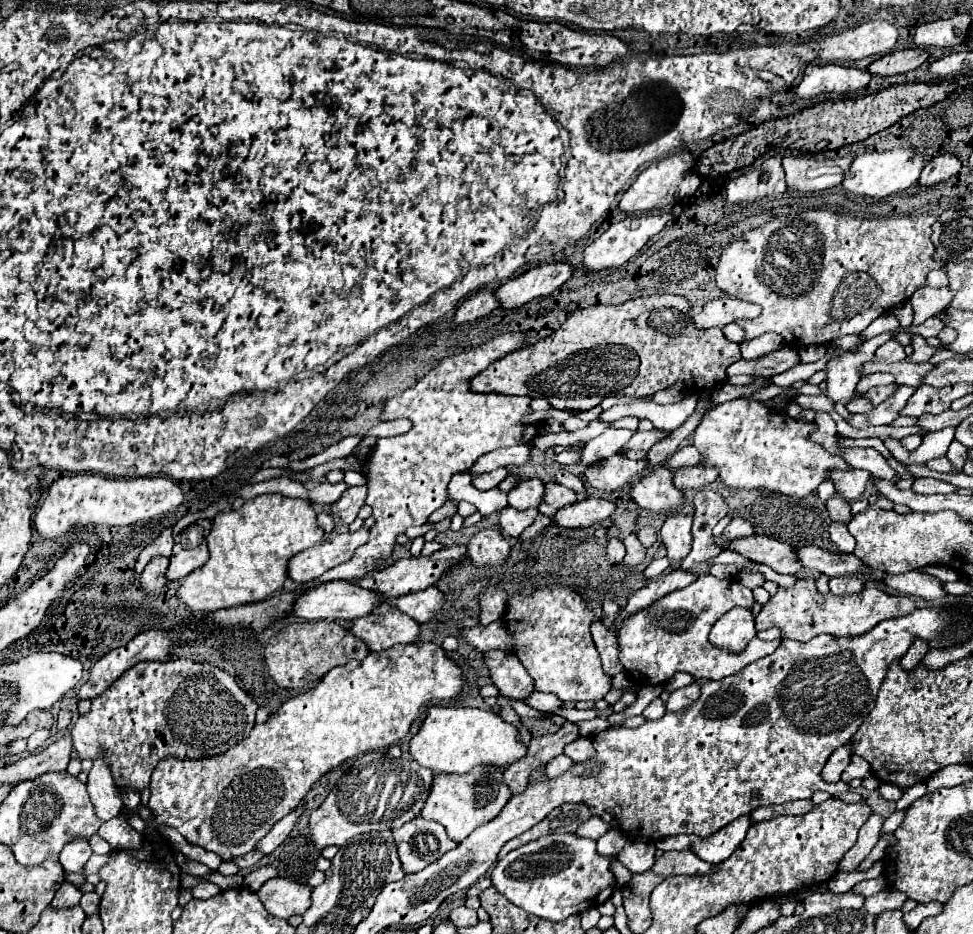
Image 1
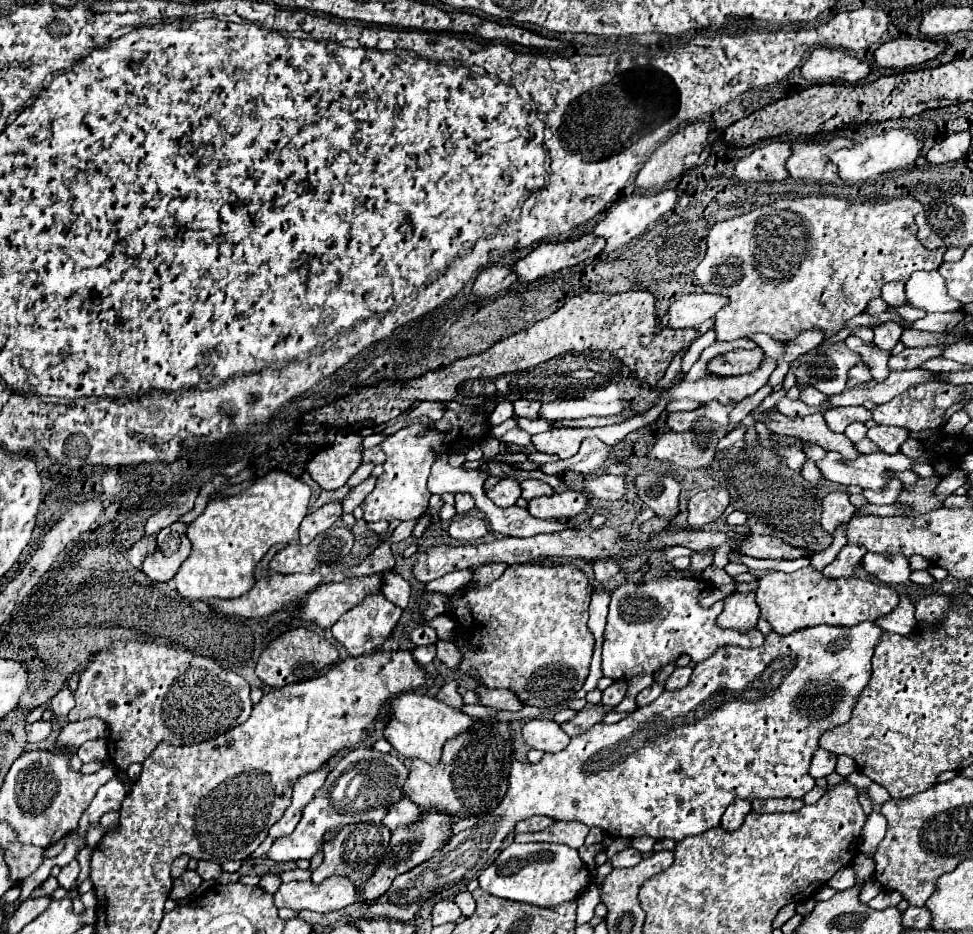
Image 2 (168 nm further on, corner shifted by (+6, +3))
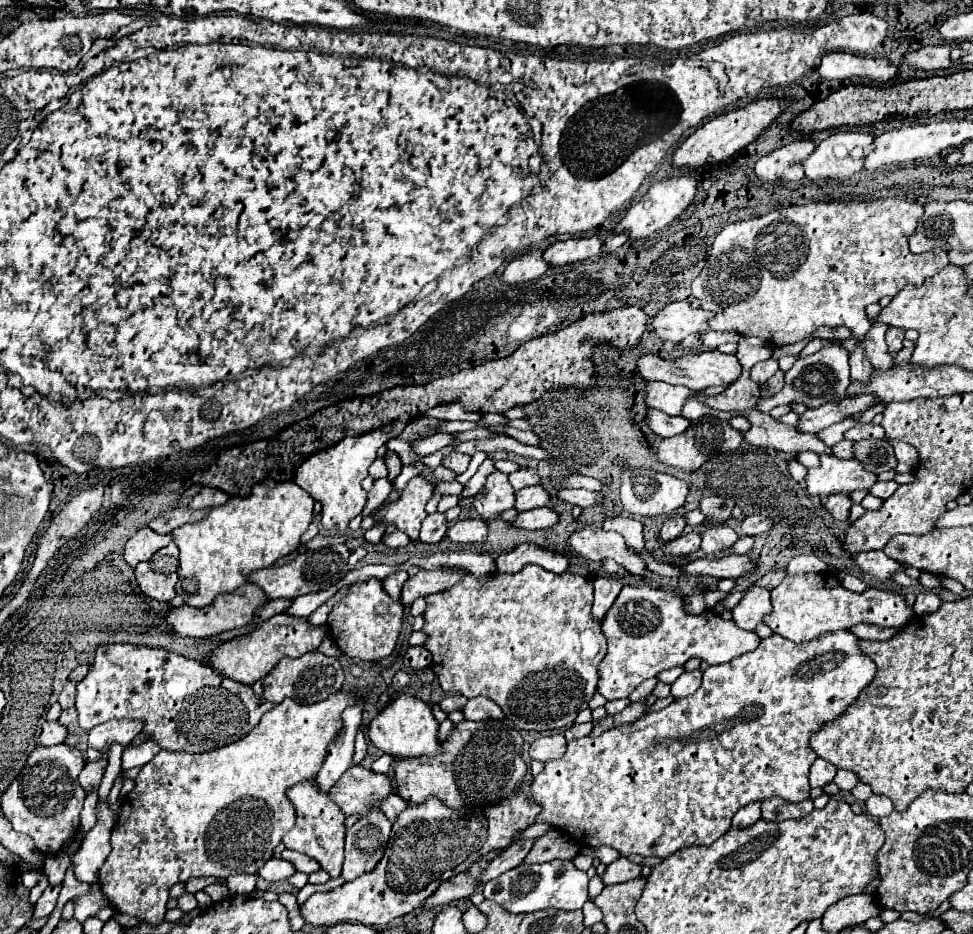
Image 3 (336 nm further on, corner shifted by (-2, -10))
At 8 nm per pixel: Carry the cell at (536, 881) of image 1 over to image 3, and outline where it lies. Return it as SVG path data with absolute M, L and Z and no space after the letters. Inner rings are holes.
M549 861L541 865L519 865L501 877L485 883L483 895L505 907L511 913L533 913L539 909L563 909L573 911L581 909L587 897L589 877L585 871L579 871L571 861Z

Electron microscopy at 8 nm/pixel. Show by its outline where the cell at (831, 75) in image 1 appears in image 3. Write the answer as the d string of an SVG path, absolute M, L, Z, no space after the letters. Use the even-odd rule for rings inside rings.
M827 53L821 59L819 75L827 81L841 81L851 83L853 79L861 79L861 83L885 83L895 77L897 65L889 59L881 57L861 57L853 53Z

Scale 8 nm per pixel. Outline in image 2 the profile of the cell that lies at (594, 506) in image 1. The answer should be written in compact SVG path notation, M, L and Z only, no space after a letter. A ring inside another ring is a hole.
M567 490L555 496L541 496L537 500L529 502L529 514L535 518L573 518L581 512L585 512L589 504L589 496L585 492L575 492L575 490Z

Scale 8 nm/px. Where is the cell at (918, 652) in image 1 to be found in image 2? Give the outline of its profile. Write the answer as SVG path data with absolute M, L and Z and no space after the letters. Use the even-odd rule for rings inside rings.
M901 598L899 606L893 612L889 612L887 616L875 620L875 624L881 624L881 628L885 628L887 632L897 632L897 634L909 638L917 628L913 612L915 612L915 606L907 598Z

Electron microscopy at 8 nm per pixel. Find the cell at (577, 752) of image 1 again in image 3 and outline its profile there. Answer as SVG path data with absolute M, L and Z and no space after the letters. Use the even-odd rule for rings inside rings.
M547 735L547 737L539 737L531 743L529 747L529 757L537 759L537 761L551 761L561 757L561 753L565 753L565 737L563 735Z

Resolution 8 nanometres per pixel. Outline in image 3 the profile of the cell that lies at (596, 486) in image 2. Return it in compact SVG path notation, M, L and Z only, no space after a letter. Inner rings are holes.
M559 489L557 499L559 503L569 503L569 505L579 505L579 507L589 507L595 505L601 495L587 491L587 489Z

